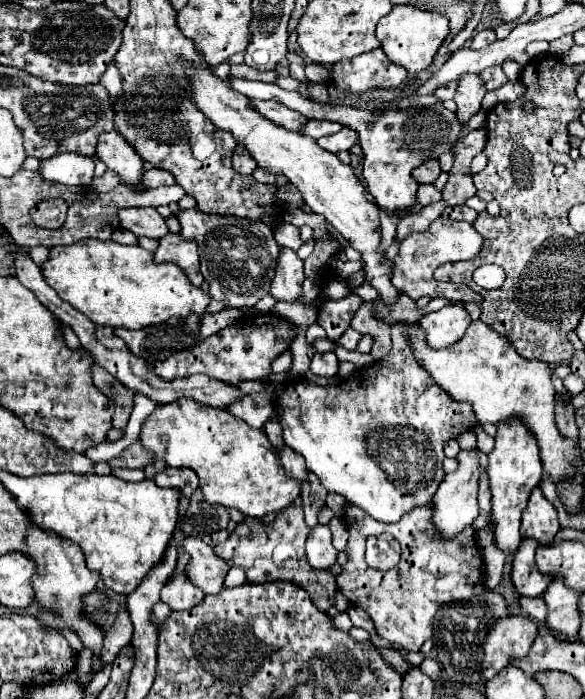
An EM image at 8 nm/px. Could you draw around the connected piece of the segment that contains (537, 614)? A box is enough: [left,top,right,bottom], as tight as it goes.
[519,596,547,622]

